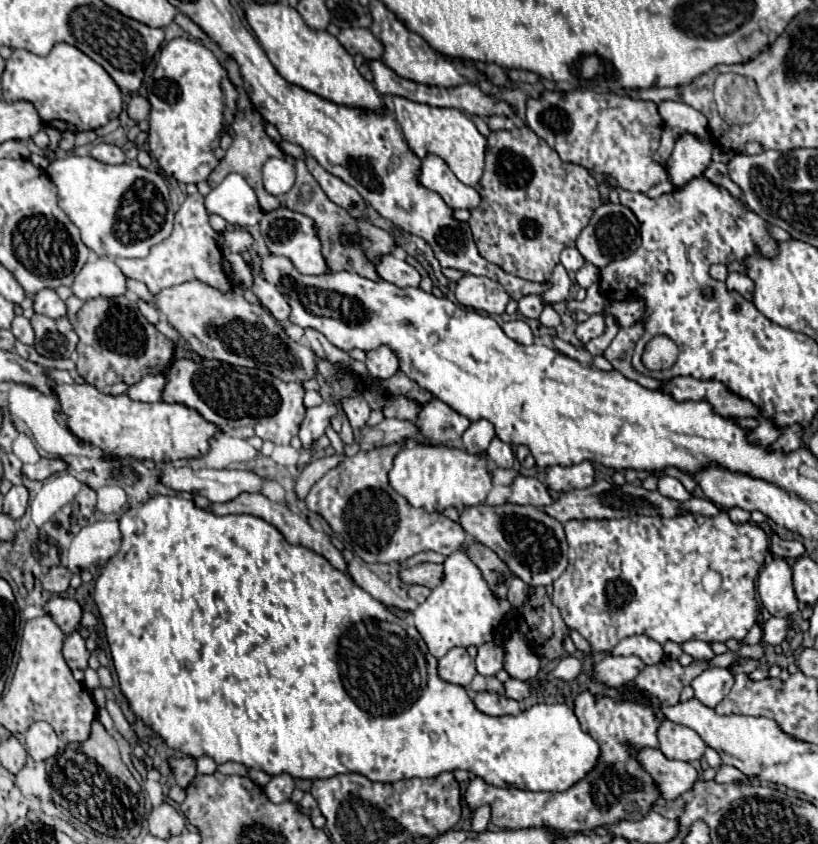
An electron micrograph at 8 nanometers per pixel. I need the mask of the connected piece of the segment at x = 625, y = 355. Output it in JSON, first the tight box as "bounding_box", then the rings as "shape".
{"bounding_box":[604,323,662,389],"shape":[[[636,323],[636,325],[626,327],[626,329],[620,327],[618,335],[614,337],[614,341],[612,341],[612,343],[608,345],[608,349],[604,351],[604,357],[612,363],[614,369],[618,369],[620,373],[624,373],[628,379],[634,379],[634,381],[638,381],[640,385],[650,387],[650,389],[660,389],[660,387],[662,387],[660,381],[652,381],[652,379],[636,373],[636,371],[632,369],[632,365],[630,365],[630,359],[632,359],[632,353],[634,353],[634,345],[636,345],[636,341],[640,339],[642,331],[644,331],[642,323]]]}

